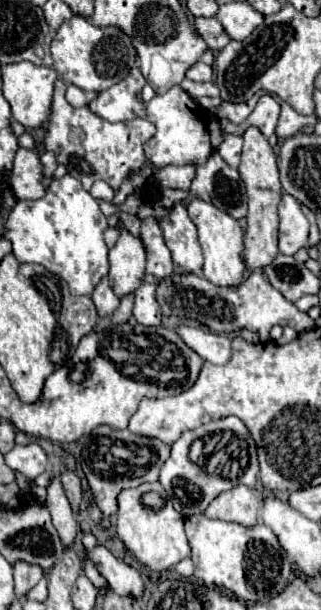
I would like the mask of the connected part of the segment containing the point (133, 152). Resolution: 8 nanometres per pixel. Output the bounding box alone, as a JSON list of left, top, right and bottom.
[43,80,155,190]

